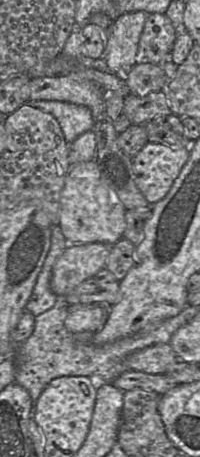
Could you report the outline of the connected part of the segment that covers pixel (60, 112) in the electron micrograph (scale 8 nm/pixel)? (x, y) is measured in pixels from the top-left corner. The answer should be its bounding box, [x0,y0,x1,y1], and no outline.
[29,100,95,144]

